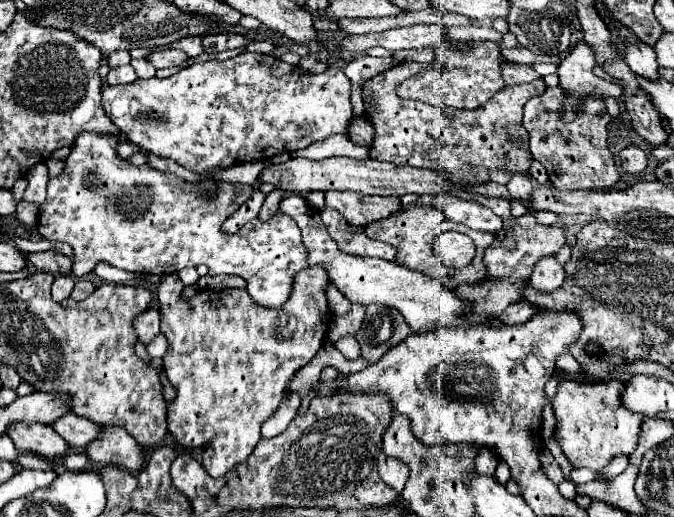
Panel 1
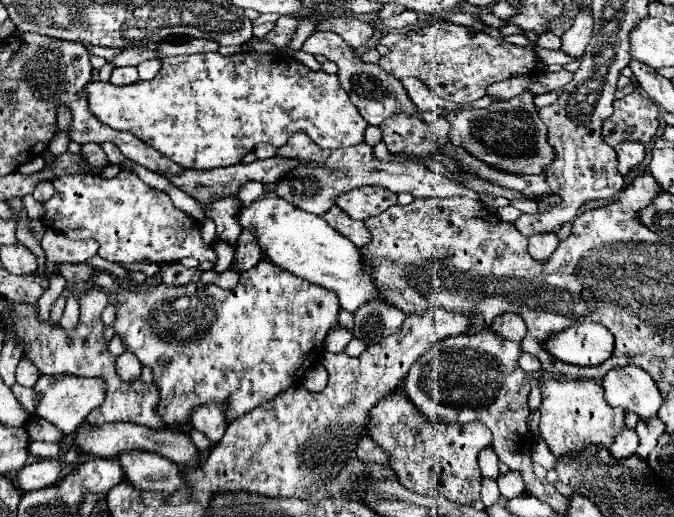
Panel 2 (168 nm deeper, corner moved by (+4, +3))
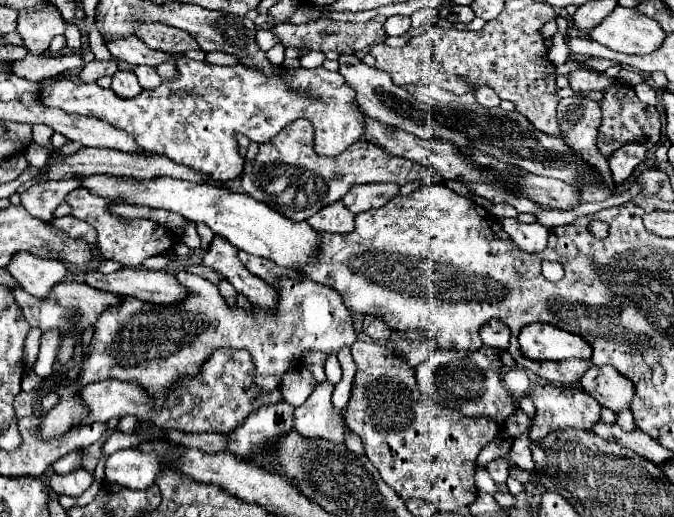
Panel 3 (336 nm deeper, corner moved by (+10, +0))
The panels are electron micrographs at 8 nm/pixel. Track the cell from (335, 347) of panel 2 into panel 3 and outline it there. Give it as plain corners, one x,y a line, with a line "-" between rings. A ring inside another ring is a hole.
329,354
327,362
325,362
325,374
327,374
327,382
331,382
333,386
341,380
341,366
335,354

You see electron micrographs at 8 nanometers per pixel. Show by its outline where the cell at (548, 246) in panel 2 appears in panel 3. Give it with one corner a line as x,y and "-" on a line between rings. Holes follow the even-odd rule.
503,218
501,226
523,252
541,252
547,246
549,230
541,224
523,224
517,218

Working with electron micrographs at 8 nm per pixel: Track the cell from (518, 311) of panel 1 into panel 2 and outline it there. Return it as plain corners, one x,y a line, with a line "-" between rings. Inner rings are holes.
507,313
507,315
495,317
491,329
493,329
495,333
499,333
501,337
511,339
511,341
521,341
523,335
527,333
527,325
525,325
523,319
519,319
519,315
515,315
515,313

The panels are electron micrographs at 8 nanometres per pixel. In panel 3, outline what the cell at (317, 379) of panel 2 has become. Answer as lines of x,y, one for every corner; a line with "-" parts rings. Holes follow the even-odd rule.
317,384
307,402
295,408
295,430
303,436
317,436
343,444
343,414
331,404
333,386

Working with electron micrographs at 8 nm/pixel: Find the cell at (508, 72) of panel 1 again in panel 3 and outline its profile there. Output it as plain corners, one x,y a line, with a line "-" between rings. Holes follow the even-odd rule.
479,86
477,90
475,90
475,100
477,100
477,104
481,104
481,106
485,106
485,108
493,108
493,106
499,106
499,96
497,96
497,92
495,90
491,90
491,88
487,88
487,86

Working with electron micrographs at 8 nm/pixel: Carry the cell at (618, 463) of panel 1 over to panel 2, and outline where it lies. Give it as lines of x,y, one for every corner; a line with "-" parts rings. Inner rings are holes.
623,429
617,437
615,437
615,443
611,445
611,455
613,459
625,459
625,457
631,457
635,453
639,445
639,439
637,439
637,433
633,429

